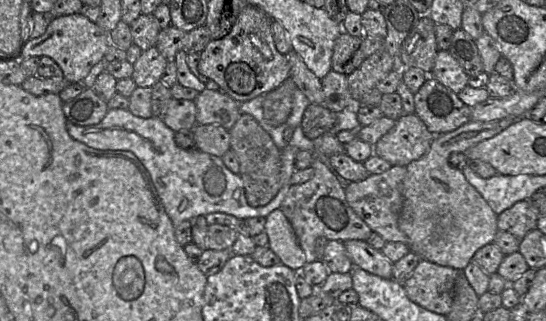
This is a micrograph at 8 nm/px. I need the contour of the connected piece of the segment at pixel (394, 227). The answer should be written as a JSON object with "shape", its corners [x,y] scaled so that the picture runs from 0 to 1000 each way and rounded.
{"shape":[[[716,517],[696,542],[674,545],[672,555],[632,573],[636,629],[650,667],[707,754],[733,754],[747,763],[745,735],[731,713],[729,685],[738,645],[738,567],[744,517]]]}

